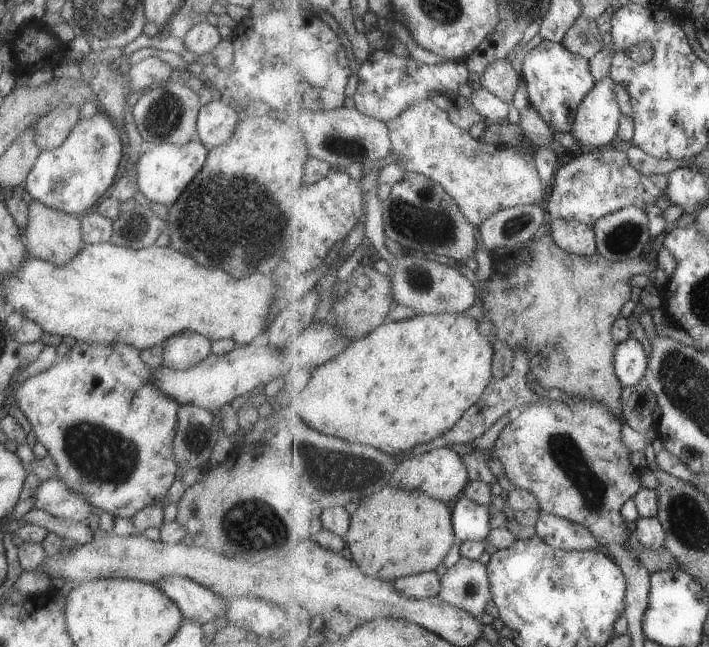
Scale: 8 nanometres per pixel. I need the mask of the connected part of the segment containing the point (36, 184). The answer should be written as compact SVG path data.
M98 110L90 118L81 118L58 148L41 151L26 177L22 192L47 207L82 216L114 184L124 141L116 124L104 112Z

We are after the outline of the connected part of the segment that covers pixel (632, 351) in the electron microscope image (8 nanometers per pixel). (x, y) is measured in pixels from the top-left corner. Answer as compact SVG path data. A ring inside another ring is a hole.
M630 337L617 346L617 371L624 386L640 384L647 378L650 359L642 342Z

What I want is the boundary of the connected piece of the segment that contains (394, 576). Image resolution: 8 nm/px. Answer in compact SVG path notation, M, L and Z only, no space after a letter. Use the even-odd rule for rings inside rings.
M388 485L386 490L382 489L382 492L363 498L358 503L360 510L353 514L352 530L346 540L354 554L353 562L371 577L396 582L402 577L438 570L456 544L453 510L446 503L420 491L407 491Z

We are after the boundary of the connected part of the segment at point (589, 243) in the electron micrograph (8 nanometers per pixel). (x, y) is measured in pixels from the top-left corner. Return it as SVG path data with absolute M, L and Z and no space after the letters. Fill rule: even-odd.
M555 219L551 221L551 226L551 234L568 252L587 257L599 252L595 225L568 219Z

